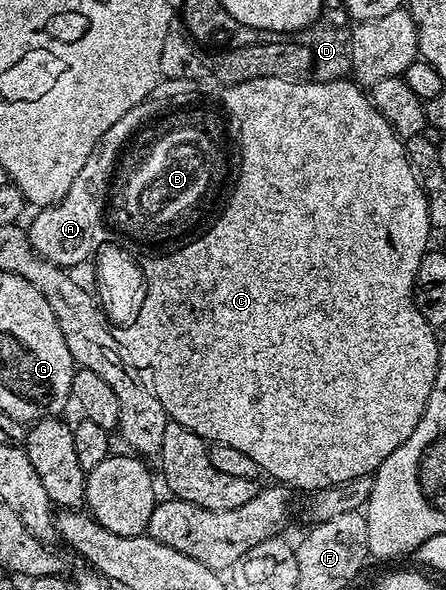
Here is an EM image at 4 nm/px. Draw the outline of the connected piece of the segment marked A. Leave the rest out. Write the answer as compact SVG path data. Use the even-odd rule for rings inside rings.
M148 99L134 110L132 115L124 119L115 126L104 137L105 144L93 147L91 157L85 159L85 167L77 174L77 179L73 179L69 191L65 191L65 199L61 199L55 205L49 205L38 210L39 213L32 219L31 225L27 229L27 237L31 240L31 247L39 256L46 261L52 261L54 265L62 267L72 267L79 265L83 260L90 258L98 250L101 244L99 232L102 231L103 217L105 221L105 210L108 203L103 200L106 193L103 191L103 181L108 180L111 163L117 159L119 152L123 149L123 144L134 135L139 129L139 120L147 117L157 109L156 102Z

